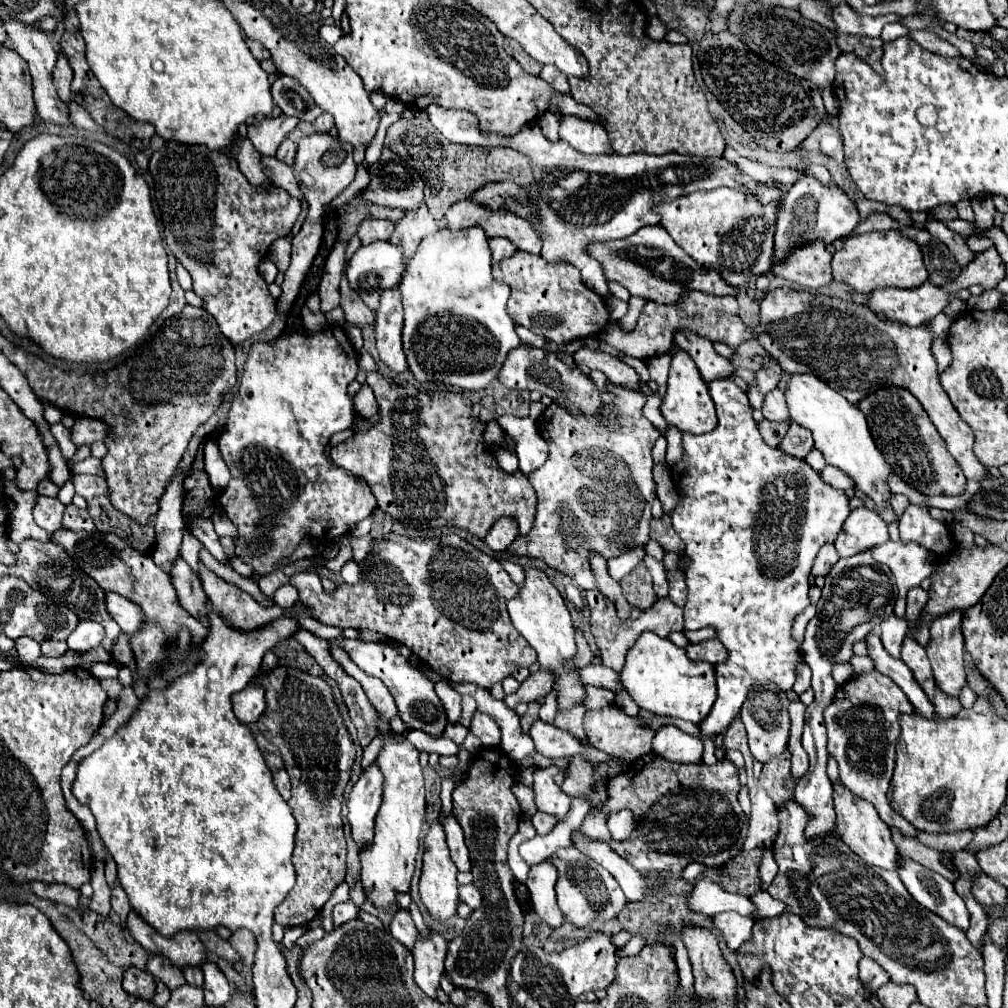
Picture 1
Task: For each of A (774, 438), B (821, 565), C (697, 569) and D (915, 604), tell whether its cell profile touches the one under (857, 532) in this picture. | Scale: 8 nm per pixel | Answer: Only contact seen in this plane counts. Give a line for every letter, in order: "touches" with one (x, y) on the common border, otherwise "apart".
A: apart
B: touches (836, 550)
C: touches (842, 527)
D: apart

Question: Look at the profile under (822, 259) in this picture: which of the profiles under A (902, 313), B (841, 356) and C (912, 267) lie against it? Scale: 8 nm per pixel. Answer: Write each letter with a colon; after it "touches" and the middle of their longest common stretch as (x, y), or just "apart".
A: apart
B: touches (800, 288)
C: touches (831, 266)

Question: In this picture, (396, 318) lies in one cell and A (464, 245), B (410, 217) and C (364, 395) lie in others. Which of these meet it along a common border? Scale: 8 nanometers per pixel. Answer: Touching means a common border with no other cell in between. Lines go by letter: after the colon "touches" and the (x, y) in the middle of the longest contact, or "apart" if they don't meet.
A: touches (402, 327)
B: apart
C: apart

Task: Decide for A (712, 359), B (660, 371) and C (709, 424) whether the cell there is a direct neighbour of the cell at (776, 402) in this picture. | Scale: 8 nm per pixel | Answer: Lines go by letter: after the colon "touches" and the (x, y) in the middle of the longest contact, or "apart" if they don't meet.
A: apart
B: apart
C: apart

